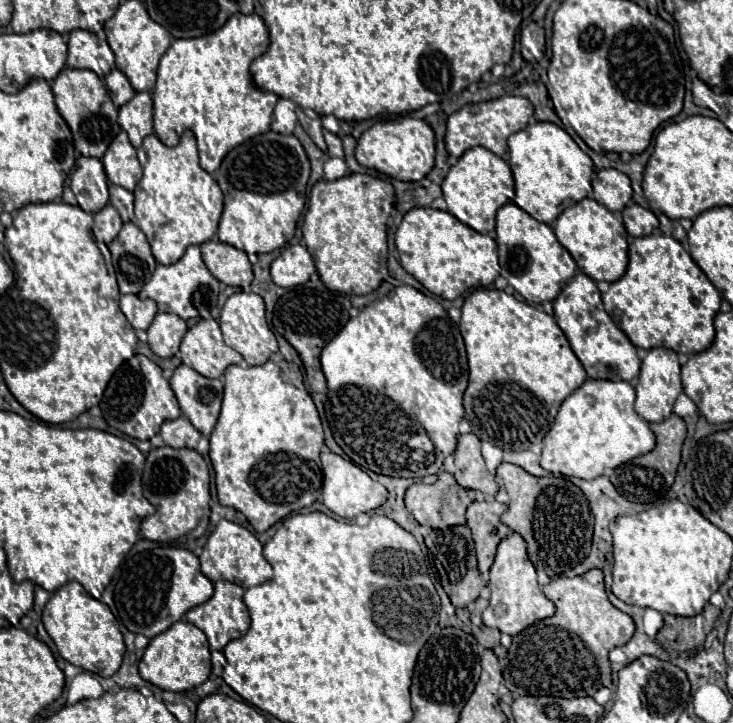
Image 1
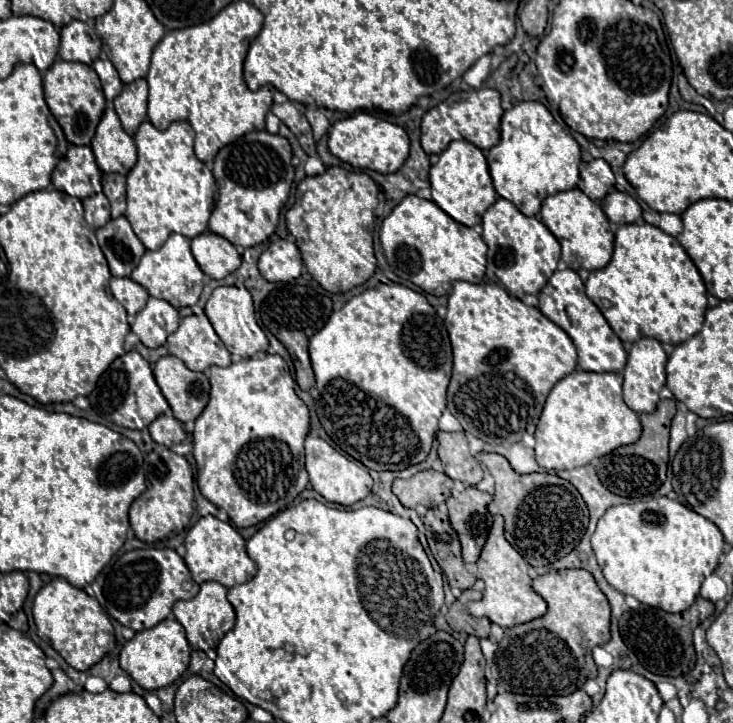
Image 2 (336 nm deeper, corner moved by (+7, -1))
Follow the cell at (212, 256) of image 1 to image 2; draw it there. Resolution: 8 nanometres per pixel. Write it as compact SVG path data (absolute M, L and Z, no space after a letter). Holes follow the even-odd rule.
M205 231L191 241L191 251L201 271L211 279L225 279L241 265L239 251L221 235Z

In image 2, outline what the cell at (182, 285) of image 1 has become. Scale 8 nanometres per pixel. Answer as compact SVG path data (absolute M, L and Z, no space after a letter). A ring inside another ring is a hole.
M173 233L161 249L145 251L139 267L131 273L131 279L135 283L143 285L151 297L165 299L175 309L193 307L199 301L199 295L203 291L203 271L199 269L195 257L191 253L191 241L179 233Z

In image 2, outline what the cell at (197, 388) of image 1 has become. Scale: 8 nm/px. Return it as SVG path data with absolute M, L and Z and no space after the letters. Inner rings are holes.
M173 355L161 357L155 363L153 375L165 399L171 405L173 415L181 421L195 421L209 401L209 381L205 373L195 373Z

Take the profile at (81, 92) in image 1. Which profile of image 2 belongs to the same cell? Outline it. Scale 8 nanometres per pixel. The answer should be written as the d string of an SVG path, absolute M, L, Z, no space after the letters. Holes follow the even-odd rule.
M57 59L43 75L43 89L45 101L57 123L63 127L67 141L73 145L91 145L107 103L97 73L89 65Z

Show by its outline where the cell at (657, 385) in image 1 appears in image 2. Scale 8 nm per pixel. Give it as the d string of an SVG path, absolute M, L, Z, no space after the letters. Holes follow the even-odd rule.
M643 337L633 343L633 347L629 351L629 361L627 361L627 367L623 373L623 379L625 379L623 381L623 399L625 399L627 407L631 407L637 413L653 413L657 409L659 391L665 385L665 363L667 363L667 355L657 339Z

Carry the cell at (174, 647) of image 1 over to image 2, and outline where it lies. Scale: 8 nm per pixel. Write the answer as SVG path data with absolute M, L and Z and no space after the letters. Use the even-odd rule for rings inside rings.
M165 619L151 629L135 633L135 637L125 643L119 655L121 667L133 677L137 685L141 685L147 691L157 691L161 687L173 685L187 671L189 659L191 659L191 649L187 643L185 629L175 619Z

